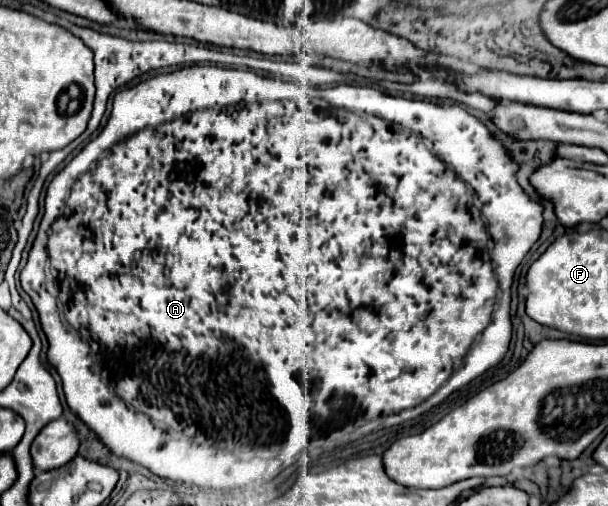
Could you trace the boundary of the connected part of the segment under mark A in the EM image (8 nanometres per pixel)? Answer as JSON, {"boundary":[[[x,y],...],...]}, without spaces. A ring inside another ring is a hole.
{"boundary":[[[193,65],[193,67],[183,67],[183,69],[179,69],[179,71],[173,71],[173,73],[165,73],[165,75],[157,75],[157,77],[153,77],[153,79],[149,79],[149,81],[143,81],[143,83],[139,83],[139,85],[135,85],[135,87],[129,87],[129,89],[121,89],[121,91],[119,91],[119,93],[115,93],[115,97],[113,97],[113,111],[111,111],[111,117],[109,117],[109,121],[107,121],[107,125],[105,125],[105,127],[103,127],[103,131],[101,131],[101,133],[99,133],[99,135],[97,135],[97,137],[95,137],[95,139],[93,139],[93,141],[91,141],[91,143],[87,143],[87,145],[85,145],[85,147],[83,147],[83,151],[81,151],[81,153],[79,153],[79,155],[75,155],[75,157],[73,157],[73,159],[71,159],[71,161],[69,161],[69,163],[67,163],[67,167],[65,167],[65,169],[63,169],[63,171],[59,171],[59,173],[57,173],[57,175],[55,175],[55,177],[53,177],[53,181],[51,181],[51,183],[49,183],[49,187],[47,187],[47,197],[45,197],[45,213],[44,213],[44,215],[43,215],[43,218],[42,218],[42,221],[41,221],[41,223],[40,223],[40,226],[39,226],[39,231],[38,231],[38,233],[37,233],[37,237],[36,237],[36,238],[35,238],[35,240],[34,240],[34,242],[33,242],[33,245],[32,245],[32,247],[31,247],[31,251],[29,251],[29,261],[27,261],[27,265],[25,265],[25,269],[23,269],[23,271],[21,271],[21,287],[23,287],[23,291],[25,291],[25,293],[27,293],[27,295],[29,295],[29,297],[31,297],[31,301],[33,301],[33,305],[35,305],[35,309],[37,309],[37,313],[39,313],[39,321],[41,321],[41,327],[43,327],[43,331],[45,331],[45,335],[47,335],[47,341],[49,341],[49,351],[47,351],[47,361],[49,361],[49,365],[53,365],[53,367],[55,367],[55,369],[57,369],[57,373],[59,373],[59,377],[61,377],[61,381],[63,381],[63,393],[65,393],[65,401],[67,401],[67,405],[69,405],[69,409],[71,409],[71,411],[73,411],[73,413],[75,413],[75,415],[77,415],[77,417],[79,417],[79,419],[81,419],[81,421],[83,421],[83,423],[85,423],[85,425],[87,425],[87,427],[89,427],[89,429],[91,429],[91,431],[93,431],[93,433],[95,433],[95,435],[97,435],[97,439],[99,439],[99,441],[101,441],[101,443],[103,443],[103,445],[105,445],[105,447],[107,447],[107,449],[109,449],[109,451],[111,451],[111,453],[113,453],[113,455],[117,455],[117,457],[123,457],[123,459],[129,459],[129,461],[133,461],[133,463],[137,463],[137,465],[141,465],[141,467],[147,467],[147,469],[149,469],[149,471],[151,471],[151,473],[153,473],[153,475],[157,475],[157,477],[163,477],[163,479],[171,479],[171,481],[181,481],[181,483],[193,483],[193,485],[197,485],[197,487],[211,487],[211,489],[233,489],[233,487],[243,487],[243,485],[247,485],[247,479],[257,479],[257,477],[259,477],[259,475],[261,475],[261,473],[263,473],[263,471],[265,471],[265,469],[267,469],[267,467],[263,467],[263,469],[261,469],[261,465],[259,465],[259,461],[263,461],[263,463],[265,463],[265,465],[267,465],[267,461],[273,461],[273,459],[275,459],[275,457],[277,457],[277,455],[281,455],[281,387],[269,387],[269,383],[281,383],[281,379],[289,379],[289,375],[293,375],[293,379],[301,379],[301,383],[303,383],[303,391],[305,391],[305,397],[307,397],[307,401],[309,401],[309,415],[311,415],[311,409],[313,409],[313,407],[319,407],[319,409],[321,409],[321,407],[323,407],[323,415],[325,415],[325,417],[333,417],[333,431],[335,431],[335,433],[339,433],[339,439],[341,439],[341,441],[343,441],[343,439],[345,439],[345,437],[347,437],[347,435],[351,435],[351,433],[353,433],[353,431],[355,431],[355,429],[359,429],[359,427],[363,427],[363,425],[365,425],[365,423],[367,423],[367,421],[371,421],[371,419],[379,419],[379,417],[381,417],[381,415],[391,415],[391,413],[397,413],[397,411],[401,411],[401,423],[402,423],[402,422],[405,422],[405,421],[409,421],[409,420],[412,420],[412,419],[414,419],[414,418],[416,418],[416,417],[418,417],[418,416],[420,416],[420,415],[421,415],[421,414],[423,414],[423,413],[425,413],[425,412],[427,412],[427,411],[429,411],[429,410],[430,410],[430,409],[432,409],[432,408],[433,408],[433,407],[435,407],[435,406],[437,406],[437,405],[439,405],[439,404],[440,404],[440,403],[441,403],[441,402],[443,402],[443,401],[444,401],[444,400],[445,400],[445,399],[446,399],[446,398],[447,398],[447,397],[448,397],[448,396],[449,396],[449,395],[450,395],[450,394],[451,394],[451,393],[453,393],[453,392],[454,392],[454,391],[457,391],[457,389],[461,389],[461,388],[460,388],[460,387],[463,387],[463,385],[467,385],[467,383],[469,383],[469,381],[471,381],[471,379],[475,379],[475,377],[477,377],[477,375],[481,375],[481,373],[483,373],[483,371],[487,371],[487,369],[489,369],[489,367],[493,367],[493,365],[497,365],[497,363],[499,363],[499,361],[501,361],[501,359],[503,359],[503,357],[505,357],[505,353],[507,353],[507,349],[509,349],[509,341],[511,341],[511,319],[509,319],[509,303],[511,303],[511,281],[513,281],[513,273],[515,273],[515,269],[517,269],[517,267],[519,267],[519,263],[521,263],[521,261],[523,261],[523,257],[525,257],[525,255],[527,255],[527,251],[529,251],[529,249],[531,249],[531,245],[533,245],[533,243],[535,243],[535,241],[537,241],[537,239],[539,239],[539,233],[541,233],[541,225],[543,225],[543,215],[541,215],[541,205],[539,205],[539,203],[531,203],[531,201],[529,201],[529,197],[525,197],[525,193],[523,193],[523,191],[521,191],[521,187],[519,187],[519,183],[517,183],[517,179],[515,179],[515,171],[517,171],[517,163],[515,163],[515,161],[513,161],[513,159],[511,159],[511,157],[509,157],[509,153],[507,153],[507,149],[505,149],[505,147],[503,147],[503,145],[501,145],[501,143],[499,143],[499,141],[497,141],[497,139],[495,139],[495,137],[493,137],[493,135],[491,135],[491,133],[489,133],[489,131],[487,131],[487,129],[485,129],[485,125],[483,125],[483,123],[481,123],[481,121],[479,121],[479,119],[475,119],[475,117],[473,117],[473,115],[469,115],[469,113],[467,113],[467,111],[463,111],[463,109],[461,109],[461,107],[437,107],[437,105],[431,105],[431,103],[423,103],[423,101],[411,101],[411,99],[403,99],[403,97],[391,97],[391,95],[385,95],[385,93],[381,93],[381,91],[377,91],[377,89],[373,89],[373,87],[355,87],[355,85],[339,85],[339,87],[331,87],[331,89],[327,89],[327,91],[321,91],[321,95],[319,95],[319,89],[311,89],[311,87],[307,87],[307,85],[293,85],[293,83],[281,83],[281,81],[273,81],[273,79],[265,79],[265,77],[259,77],[259,75],[255,75],[255,73],[253,73],[253,71],[243,71],[243,69],[225,69],[225,67],[215,67],[215,65],[205,65],[205,67],[199,67],[199,65]],[[489,237],[491,237],[491,239],[493,239],[493,263],[491,263],[491,255],[489,255]],[[49,243],[51,243],[51,251],[53,251],[53,257],[51,257],[51,259],[53,259],[53,261],[51,261],[51,263],[53,263],[53,265],[55,265],[55,267],[53,267],[53,271],[55,271],[55,289],[57,289],[57,295],[55,295],[55,293],[51,293],[51,291],[49,291],[49,289],[47,289],[47,285],[45,285],[45,263],[47,263],[47,251],[49,251]],[[479,333],[481,333],[481,341],[479,341],[479,345],[477,345],[477,349],[473,349],[473,347],[471,347],[471,343],[473,343],[473,339],[475,339],[475,337],[477,337],[477,335],[479,335]],[[267,429],[269,429],[269,459],[259,459],[259,461],[253,461],[253,459],[257,459],[257,457],[261,457],[261,453],[263,453],[263,451],[265,451],[265,449],[267,449]]]}

